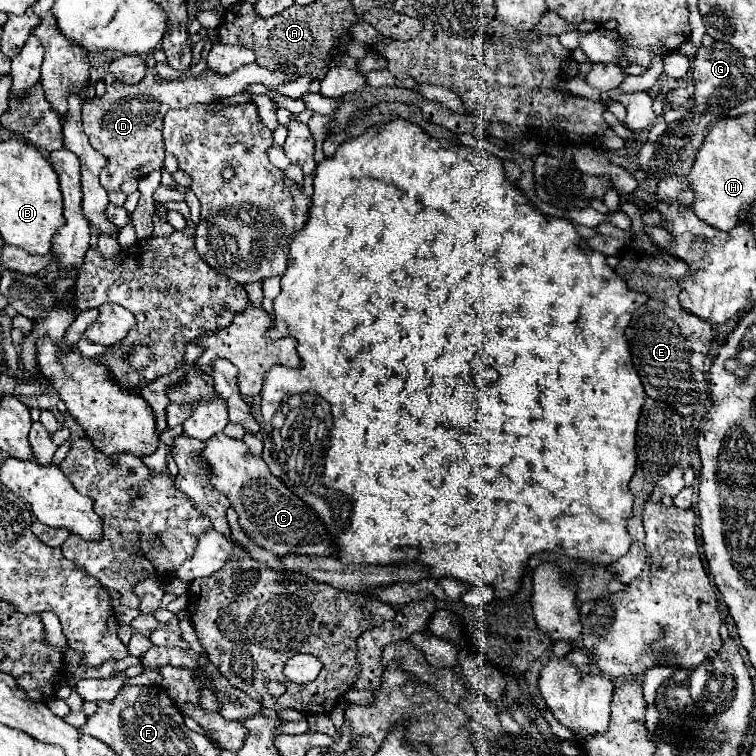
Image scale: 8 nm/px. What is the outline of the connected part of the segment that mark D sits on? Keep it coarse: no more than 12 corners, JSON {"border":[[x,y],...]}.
{"border":[[255,62],[113,82],[83,104],[106,191],[163,166],[163,116],[299,74]]}

